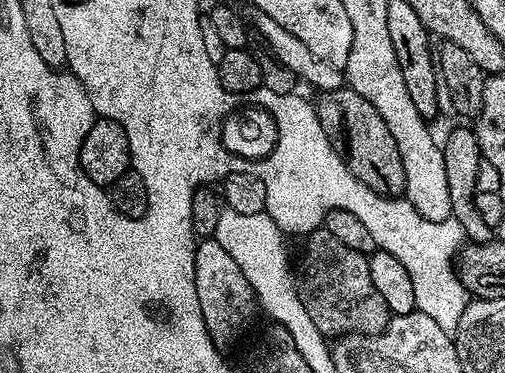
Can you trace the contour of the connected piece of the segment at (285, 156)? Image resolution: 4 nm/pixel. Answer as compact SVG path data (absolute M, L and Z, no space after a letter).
M264 89L250 95L251 101L266 102L268 112L277 118L277 125L281 125L281 142L270 160L265 160L260 168L260 180L267 192L265 212L270 214L272 220L286 235L313 233L334 209L343 209L356 215L356 219L360 219L360 223L368 227L372 239L376 239L378 249L404 263L404 268L408 270L408 276L412 279L412 291L416 291L417 312L428 315L428 319L436 319L439 327L444 327L446 333L453 334L460 323L460 315L464 315L466 306L472 300L462 285L456 268L456 258L467 240L464 227L454 216L443 221L424 219L424 215L420 215L420 211L416 211L416 207L412 207L410 201L402 197L385 197L364 187L364 183L360 183L360 179L356 179L356 175L348 171L344 159L334 150L334 144L330 142L328 135L324 135L318 122L317 108L298 96L297 92L276 93Z

